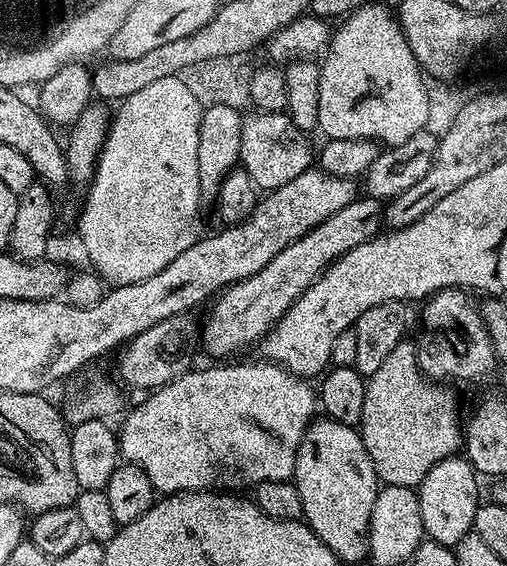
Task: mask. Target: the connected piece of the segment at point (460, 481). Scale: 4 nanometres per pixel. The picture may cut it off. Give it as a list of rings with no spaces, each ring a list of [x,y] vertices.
[[[460,454],[447,456],[428,471],[418,486],[422,526],[427,539],[454,546],[467,532],[472,531],[474,514],[482,503],[479,482],[472,463]]]

